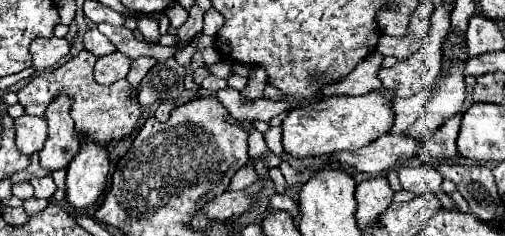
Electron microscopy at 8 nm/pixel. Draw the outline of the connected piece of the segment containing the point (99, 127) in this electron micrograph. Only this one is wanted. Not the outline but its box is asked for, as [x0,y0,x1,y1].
[18,50,142,146]

